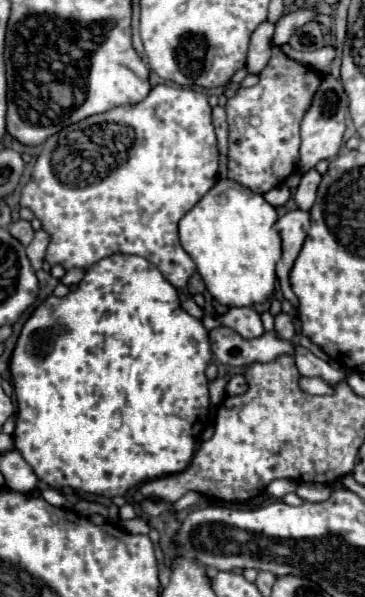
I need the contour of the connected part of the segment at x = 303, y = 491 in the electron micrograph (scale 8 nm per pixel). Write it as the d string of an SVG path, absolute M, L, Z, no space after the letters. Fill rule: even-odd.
M300 483L296 487L296 495L302 497L304 501L326 501L330 497L332 489L328 485L316 485L316 483Z

